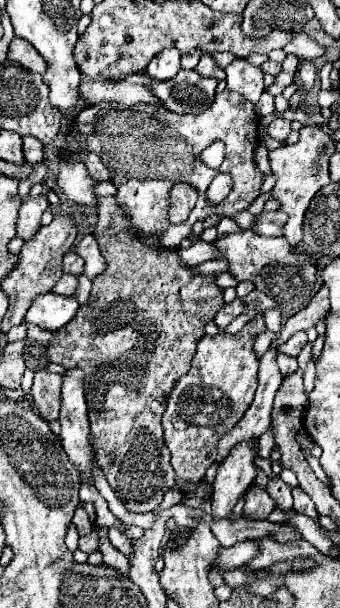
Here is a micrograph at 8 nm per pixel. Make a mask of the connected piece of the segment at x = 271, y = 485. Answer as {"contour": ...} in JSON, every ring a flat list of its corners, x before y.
{"contour":[[274,478,268,482,268,494,272,494,272,500,276,502,278,510,290,512,292,510,292,494,290,494,290,486,284,484,280,478]]}

